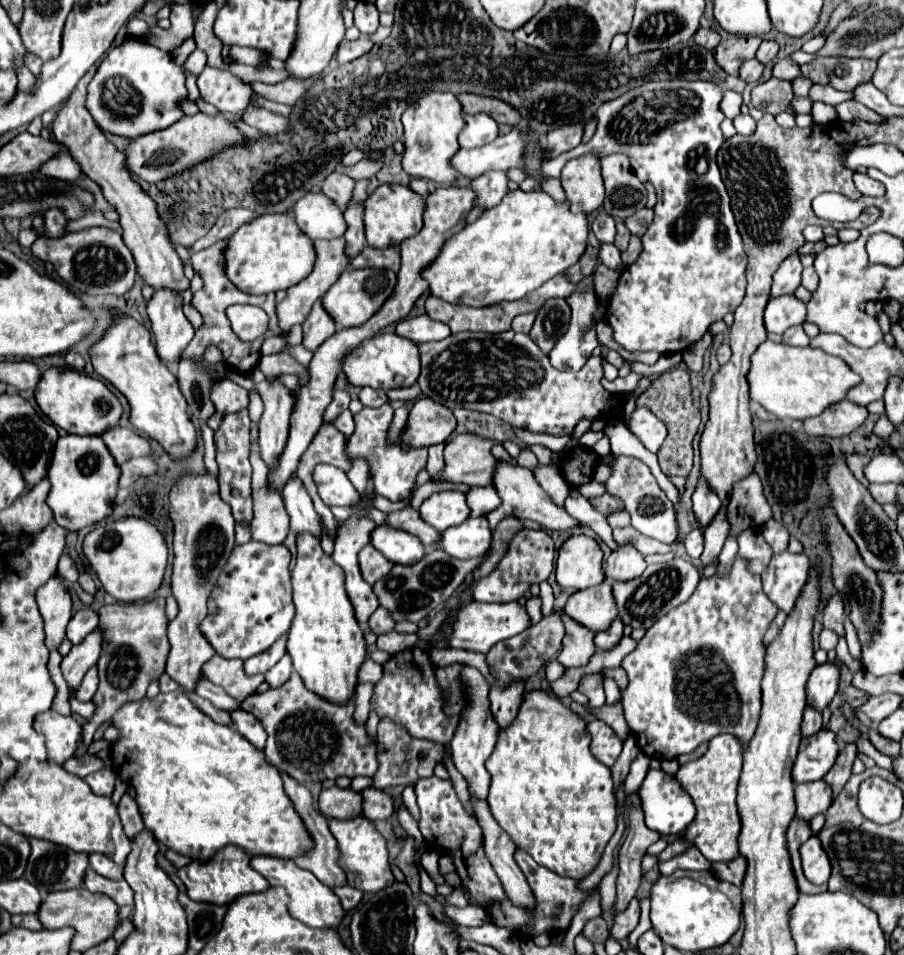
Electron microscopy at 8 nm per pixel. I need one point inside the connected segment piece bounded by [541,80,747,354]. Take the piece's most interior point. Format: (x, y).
(691, 272)

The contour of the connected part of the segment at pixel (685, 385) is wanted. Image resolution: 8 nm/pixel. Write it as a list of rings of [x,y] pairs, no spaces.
[[[671,368],[671,372],[665,372],[661,376],[657,376],[651,386],[637,398],[637,406],[649,408],[659,420],[665,422],[669,436],[665,438],[661,450],[659,450],[659,466],[663,470],[665,476],[687,476],[685,468],[693,466],[693,448],[691,442],[697,434],[699,422],[701,422],[701,414],[699,408],[693,402],[691,396],[691,384],[689,384],[689,372],[681,370],[681,368]]]

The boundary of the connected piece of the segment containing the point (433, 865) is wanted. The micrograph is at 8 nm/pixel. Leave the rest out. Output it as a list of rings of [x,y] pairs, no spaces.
[[[428,851],[421,855],[421,864],[436,885],[445,883],[438,870],[438,861],[439,854],[435,851]]]

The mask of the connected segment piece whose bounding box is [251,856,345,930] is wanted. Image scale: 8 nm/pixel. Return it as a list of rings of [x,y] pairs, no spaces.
[[[253,856],[251,858],[253,870],[257,870],[271,886],[281,886],[287,890],[289,896],[289,914],[297,920],[301,920],[307,926],[317,926],[317,928],[331,928],[339,930],[341,920],[345,916],[345,910],[339,904],[339,898],[335,892],[331,892],[327,886],[323,886],[311,872],[297,868],[293,860],[277,860],[269,856]]]

